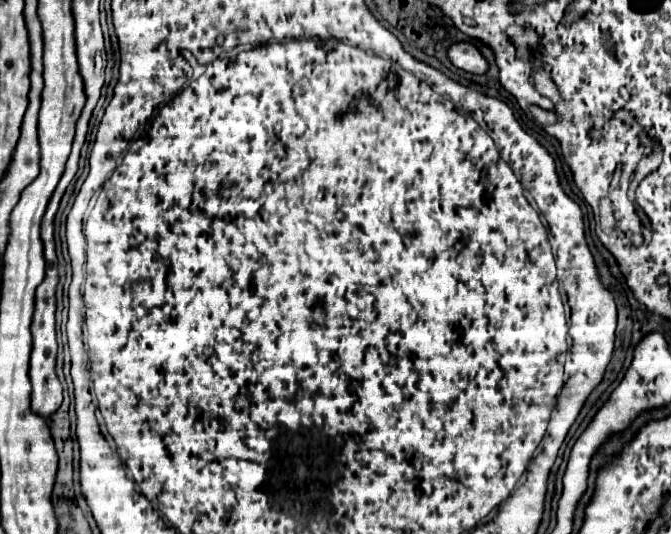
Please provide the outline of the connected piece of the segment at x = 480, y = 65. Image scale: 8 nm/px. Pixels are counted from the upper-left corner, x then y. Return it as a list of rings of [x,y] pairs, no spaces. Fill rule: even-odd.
[[[457,42],[451,44],[447,50],[447,58],[451,64],[459,70],[465,70],[469,74],[485,74],[487,72],[487,60],[481,56],[481,52],[467,42]]]

